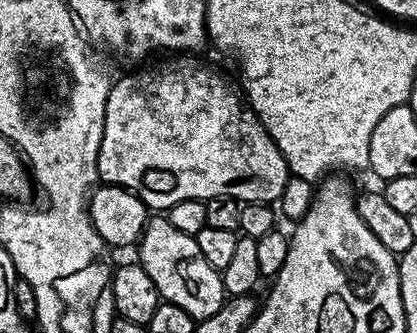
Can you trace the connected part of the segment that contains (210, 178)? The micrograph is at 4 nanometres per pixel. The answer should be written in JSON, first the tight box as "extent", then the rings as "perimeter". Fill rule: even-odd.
{"extent":[97,55,291,211],"perimeter":[[[181,55],[178,61],[165,65],[162,69],[145,69],[142,73],[129,73],[112,82],[107,95],[107,107],[103,119],[103,139],[97,156],[97,175],[104,184],[118,185],[121,189],[127,189],[153,211],[167,211],[175,203],[183,203],[183,199],[195,199],[196,201],[210,201],[212,197],[234,197],[235,200],[248,203],[250,201],[264,201],[277,203],[277,200],[285,193],[285,188],[291,182],[291,174],[287,167],[287,159],[283,159],[283,151],[271,139],[271,135],[263,127],[263,123],[257,118],[256,113],[249,108],[246,98],[240,92],[237,93],[212,69],[201,61],[196,61],[196,56]]]}

